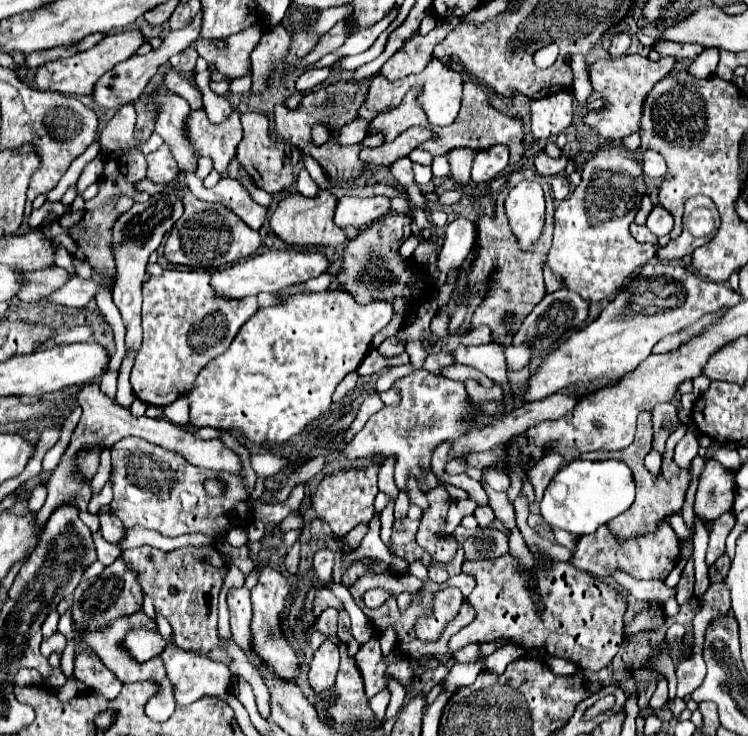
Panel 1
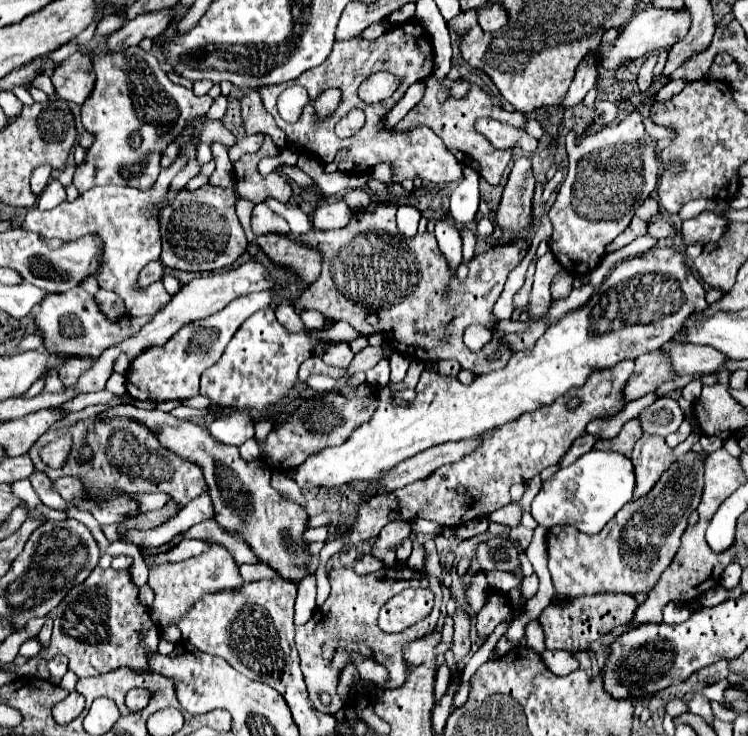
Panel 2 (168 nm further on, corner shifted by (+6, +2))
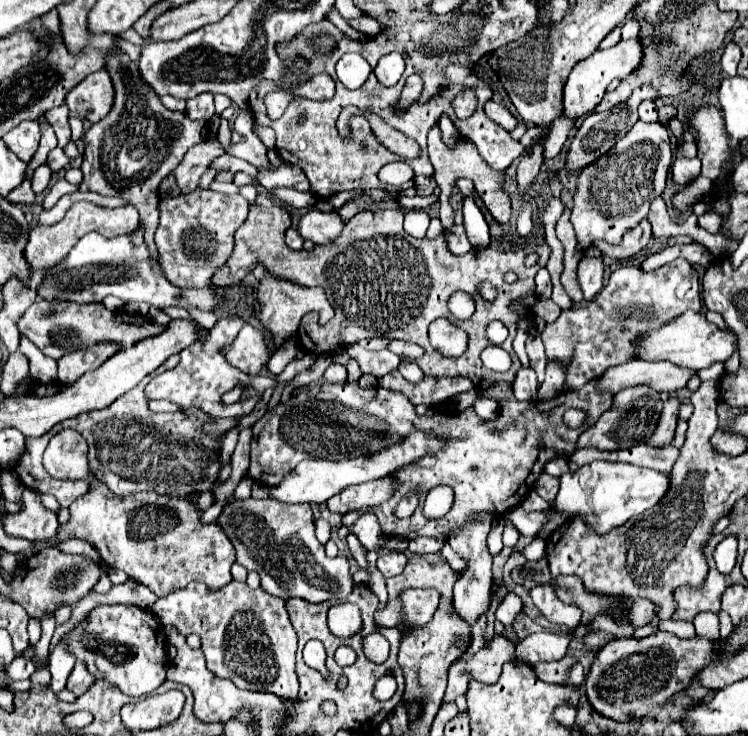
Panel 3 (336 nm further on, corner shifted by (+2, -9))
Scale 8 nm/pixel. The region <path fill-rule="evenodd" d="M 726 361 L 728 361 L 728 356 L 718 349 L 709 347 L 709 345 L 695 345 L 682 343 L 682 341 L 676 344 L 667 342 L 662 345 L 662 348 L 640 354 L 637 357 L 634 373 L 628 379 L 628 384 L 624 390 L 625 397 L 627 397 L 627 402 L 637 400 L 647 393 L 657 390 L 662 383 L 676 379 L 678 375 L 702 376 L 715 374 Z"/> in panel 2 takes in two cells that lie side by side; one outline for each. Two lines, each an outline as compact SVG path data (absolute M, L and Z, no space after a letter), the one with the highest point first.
M667 342L662 349L670 355L673 368L680 376L712 375L728 361L728 356L709 345Z
M658 348L648 353L640 354L635 360L635 369L624 394L627 402L637 400L640 397L655 391L666 381L676 379L676 374L672 358L664 349Z

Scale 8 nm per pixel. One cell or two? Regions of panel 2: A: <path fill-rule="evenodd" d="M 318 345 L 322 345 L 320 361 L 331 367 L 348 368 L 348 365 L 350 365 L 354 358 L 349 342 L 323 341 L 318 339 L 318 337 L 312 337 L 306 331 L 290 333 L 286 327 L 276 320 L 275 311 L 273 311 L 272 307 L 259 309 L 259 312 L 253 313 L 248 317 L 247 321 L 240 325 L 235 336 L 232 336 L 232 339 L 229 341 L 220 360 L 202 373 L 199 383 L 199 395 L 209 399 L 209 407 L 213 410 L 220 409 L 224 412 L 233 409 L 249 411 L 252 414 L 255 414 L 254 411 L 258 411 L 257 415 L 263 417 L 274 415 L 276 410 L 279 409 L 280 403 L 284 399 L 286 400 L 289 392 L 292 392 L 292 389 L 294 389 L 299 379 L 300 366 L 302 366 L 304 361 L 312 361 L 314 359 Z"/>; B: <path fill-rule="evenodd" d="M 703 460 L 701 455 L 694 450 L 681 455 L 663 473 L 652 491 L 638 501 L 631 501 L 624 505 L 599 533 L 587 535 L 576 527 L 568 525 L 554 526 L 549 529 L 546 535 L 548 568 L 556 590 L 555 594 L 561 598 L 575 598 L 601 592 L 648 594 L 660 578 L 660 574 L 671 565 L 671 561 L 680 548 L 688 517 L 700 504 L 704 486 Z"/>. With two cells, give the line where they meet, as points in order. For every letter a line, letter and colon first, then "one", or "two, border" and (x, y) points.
A: one
B: one

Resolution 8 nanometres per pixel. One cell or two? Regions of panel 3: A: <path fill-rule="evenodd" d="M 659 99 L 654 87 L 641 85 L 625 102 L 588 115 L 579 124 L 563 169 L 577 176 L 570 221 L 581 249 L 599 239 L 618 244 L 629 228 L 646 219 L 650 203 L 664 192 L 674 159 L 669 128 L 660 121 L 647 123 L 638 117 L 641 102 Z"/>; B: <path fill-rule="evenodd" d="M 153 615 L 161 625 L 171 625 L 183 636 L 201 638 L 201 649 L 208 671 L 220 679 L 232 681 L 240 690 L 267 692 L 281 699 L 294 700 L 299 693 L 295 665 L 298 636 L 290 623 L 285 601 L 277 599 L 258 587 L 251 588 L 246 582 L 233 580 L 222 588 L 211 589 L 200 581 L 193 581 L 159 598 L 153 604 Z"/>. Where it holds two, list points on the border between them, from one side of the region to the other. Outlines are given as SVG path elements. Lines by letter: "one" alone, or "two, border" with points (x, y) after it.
A: two, border (638, 118), (630, 130), (608, 151), (581, 169), (576, 175)
B: one

